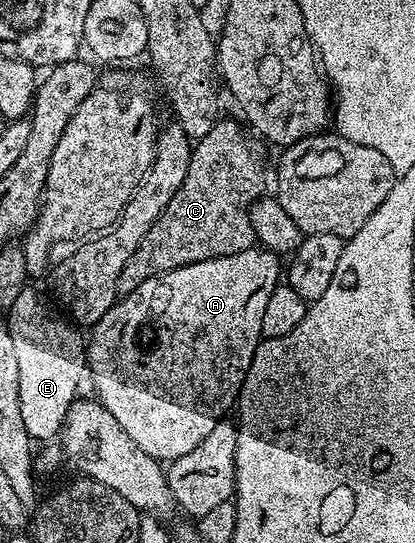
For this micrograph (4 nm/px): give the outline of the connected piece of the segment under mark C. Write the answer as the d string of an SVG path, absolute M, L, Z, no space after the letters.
M225 119L216 121L213 129L192 146L189 173L185 173L181 189L173 193L173 201L169 201L161 217L153 221L153 229L145 233L121 273L119 282L124 288L141 285L150 275L256 246L249 209L264 194L263 167L238 125Z

